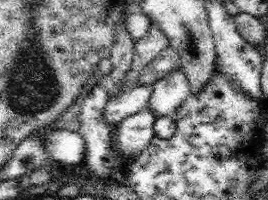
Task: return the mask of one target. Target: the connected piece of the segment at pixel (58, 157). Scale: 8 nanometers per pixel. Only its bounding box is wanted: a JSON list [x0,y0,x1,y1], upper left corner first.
[43,128,87,167]

